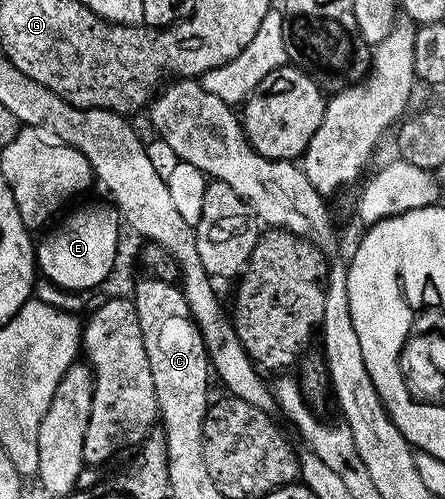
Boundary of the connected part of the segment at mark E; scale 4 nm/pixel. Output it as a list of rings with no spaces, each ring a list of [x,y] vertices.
[[[110,202],[77,208],[56,231],[48,230],[48,235],[38,240],[35,249],[38,274],[42,278],[44,275],[55,289],[94,292],[110,277],[115,267],[115,258],[119,255],[119,227],[121,216]]]

